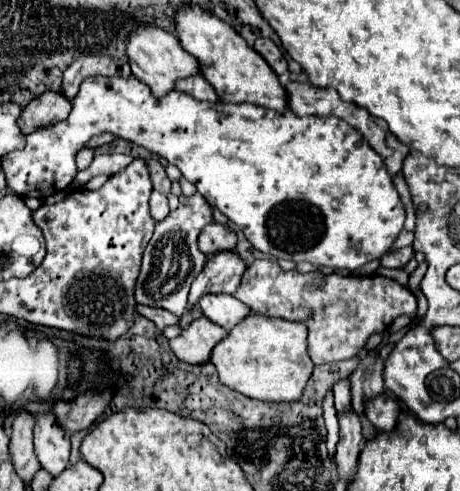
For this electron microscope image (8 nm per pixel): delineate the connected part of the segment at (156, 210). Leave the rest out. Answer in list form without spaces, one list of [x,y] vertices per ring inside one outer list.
[[[153,192],[151,194],[151,216],[161,222],[169,216],[169,204],[167,204],[167,196],[159,194],[159,192]]]

